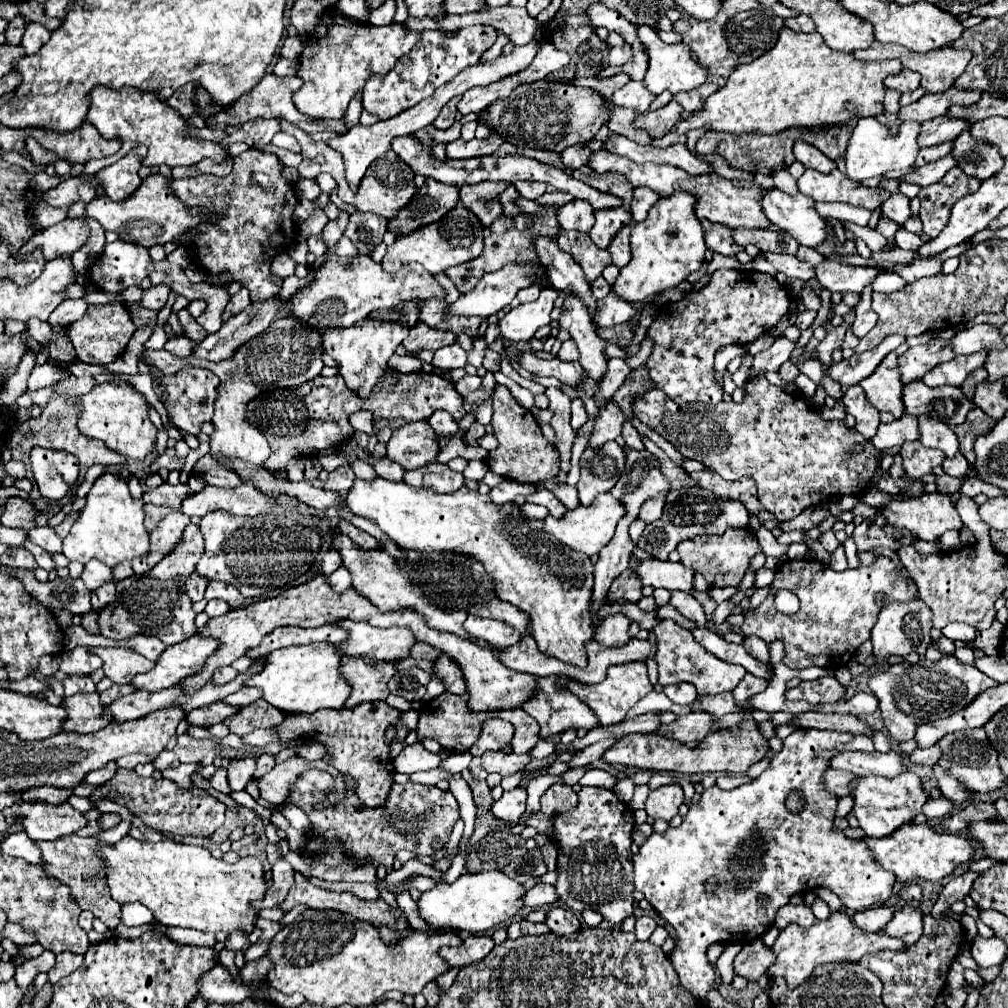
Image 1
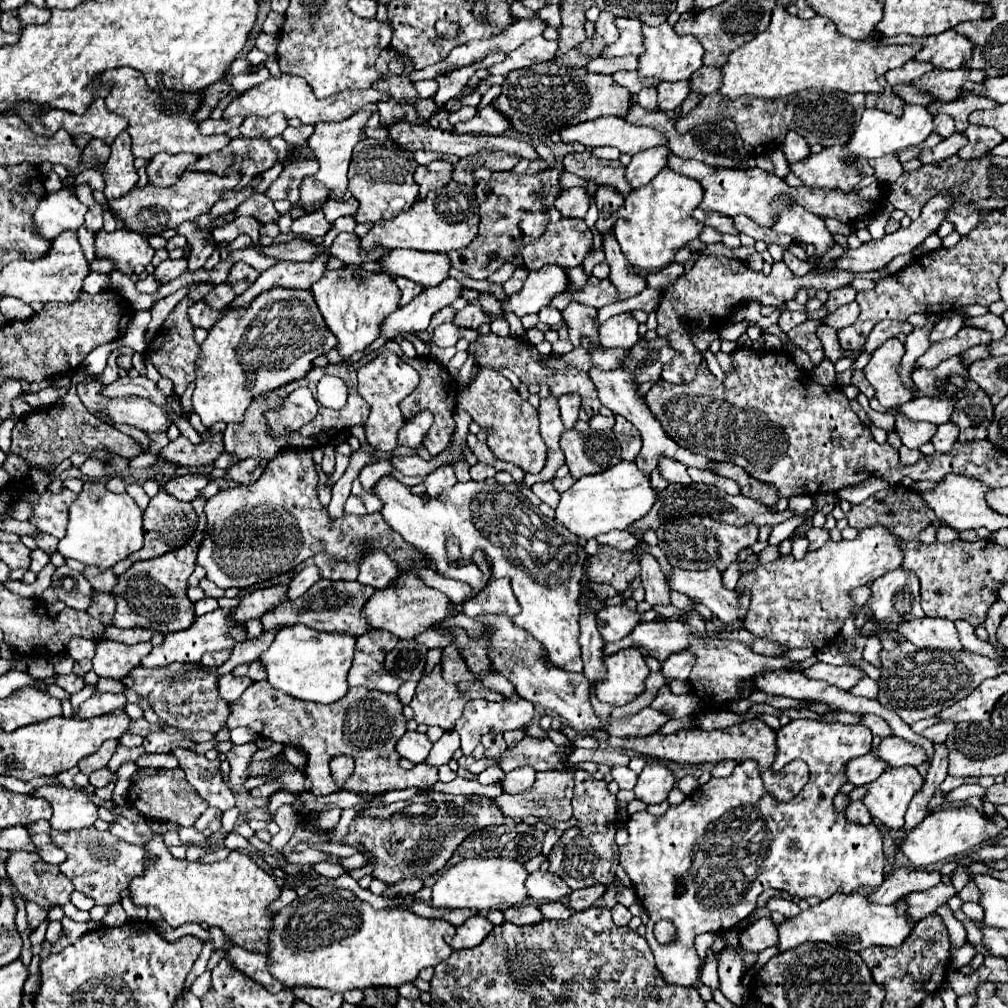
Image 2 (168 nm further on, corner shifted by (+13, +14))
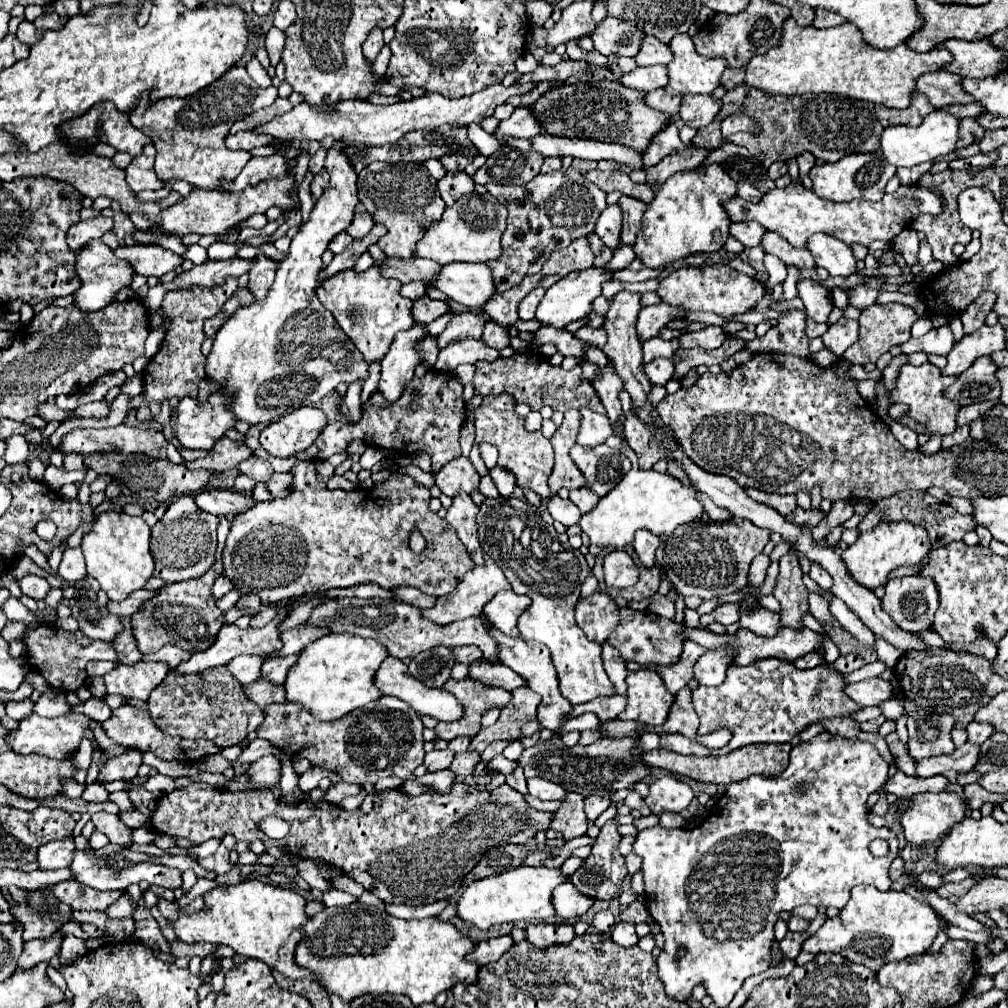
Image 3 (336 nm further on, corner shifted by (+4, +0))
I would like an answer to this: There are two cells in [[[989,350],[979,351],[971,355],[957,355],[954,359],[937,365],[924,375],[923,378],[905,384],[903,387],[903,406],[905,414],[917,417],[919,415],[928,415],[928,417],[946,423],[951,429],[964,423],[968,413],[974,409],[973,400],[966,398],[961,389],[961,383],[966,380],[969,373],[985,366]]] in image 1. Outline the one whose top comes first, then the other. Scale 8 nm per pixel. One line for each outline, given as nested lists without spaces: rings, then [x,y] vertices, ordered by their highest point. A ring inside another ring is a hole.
[[[989,350],[979,351],[971,355],[957,355],[954,359],[937,365],[920,380],[929,387],[941,385],[961,386],[972,371],[985,366]]]
[[[919,379],[903,387],[903,406],[905,414],[928,415],[953,429],[964,423],[975,403],[966,398],[961,386],[929,387]]]

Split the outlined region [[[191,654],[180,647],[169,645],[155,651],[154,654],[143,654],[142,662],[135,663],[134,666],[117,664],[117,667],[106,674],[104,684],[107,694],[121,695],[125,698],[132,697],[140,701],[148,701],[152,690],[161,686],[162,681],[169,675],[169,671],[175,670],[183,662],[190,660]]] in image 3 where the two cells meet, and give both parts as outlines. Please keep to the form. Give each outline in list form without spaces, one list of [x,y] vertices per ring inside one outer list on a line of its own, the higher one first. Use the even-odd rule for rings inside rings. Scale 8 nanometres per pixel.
[[[169,645],[155,651],[154,654],[143,654],[143,660],[146,662],[165,662],[171,670],[181,666],[183,662],[190,660],[191,654],[180,647]]]
[[[142,660],[134,666],[117,664],[117,667],[103,679],[107,694],[132,697],[147,702],[152,690],[161,686],[169,671],[171,668],[168,663]]]

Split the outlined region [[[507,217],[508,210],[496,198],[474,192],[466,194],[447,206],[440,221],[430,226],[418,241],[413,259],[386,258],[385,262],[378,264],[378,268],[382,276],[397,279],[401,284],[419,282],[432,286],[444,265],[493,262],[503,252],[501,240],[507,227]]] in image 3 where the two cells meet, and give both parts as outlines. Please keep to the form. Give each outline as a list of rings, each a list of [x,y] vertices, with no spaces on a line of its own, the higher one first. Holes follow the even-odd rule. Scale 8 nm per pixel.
[[[469,193],[444,210],[442,218],[430,226],[418,241],[415,257],[430,259],[442,266],[451,263],[487,263],[498,259],[503,252],[502,234],[507,227],[508,210],[496,198]]]
[[[415,256],[408,261],[386,258],[385,262],[378,264],[381,275],[386,278],[397,279],[401,284],[419,282],[424,286],[434,284],[442,267],[440,263]]]

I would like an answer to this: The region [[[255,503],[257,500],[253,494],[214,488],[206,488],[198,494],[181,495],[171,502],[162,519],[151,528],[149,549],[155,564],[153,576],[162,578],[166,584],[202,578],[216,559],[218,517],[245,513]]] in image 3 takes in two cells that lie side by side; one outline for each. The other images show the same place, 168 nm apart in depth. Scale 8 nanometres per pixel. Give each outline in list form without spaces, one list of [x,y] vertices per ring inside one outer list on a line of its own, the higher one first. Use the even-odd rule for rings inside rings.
[[[209,489],[195,494],[198,507],[207,514],[220,517],[221,515],[239,515],[250,510],[257,503],[253,494],[245,494],[236,490]]]
[[[181,495],[171,502],[162,519],[151,528],[149,549],[155,564],[153,576],[162,578],[166,584],[202,578],[214,566],[219,518],[202,511],[194,496]]]

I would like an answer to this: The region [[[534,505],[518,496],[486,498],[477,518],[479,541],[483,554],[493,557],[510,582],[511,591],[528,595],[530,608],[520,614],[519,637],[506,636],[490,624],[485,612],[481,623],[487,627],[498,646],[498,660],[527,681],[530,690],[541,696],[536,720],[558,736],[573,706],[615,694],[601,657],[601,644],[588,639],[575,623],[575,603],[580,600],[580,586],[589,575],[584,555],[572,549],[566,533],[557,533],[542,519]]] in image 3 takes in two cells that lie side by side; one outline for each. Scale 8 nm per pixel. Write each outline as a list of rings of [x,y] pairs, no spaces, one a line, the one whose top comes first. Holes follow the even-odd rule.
[[[518,496],[486,498],[479,507],[480,514],[477,518],[479,541],[483,554],[493,557],[502,572],[506,574],[510,582],[511,591],[528,595],[531,599],[530,608],[520,614],[517,622],[519,636],[524,639],[532,639],[550,650],[551,661],[556,668],[561,695],[571,703],[578,706],[597,698],[609,698],[615,694],[614,684],[608,678],[601,657],[601,644],[588,639],[584,631],[575,623],[575,603],[580,600],[580,586],[589,575],[589,567],[584,555],[578,550],[572,549],[566,533],[557,533],[553,525],[549,525],[542,519],[540,511],[534,505],[529,505],[526,500]]]
[[[481,612],[480,617],[481,623],[484,623],[484,626],[491,633],[491,638],[494,638],[495,646],[498,646],[498,660],[504,663],[506,667],[510,667],[511,671],[521,675],[527,681],[530,690],[541,696],[542,701],[536,714],[537,722],[541,727],[550,729],[554,735],[558,736],[559,731],[565,727],[567,718],[573,711],[573,706],[561,695],[558,674],[552,664],[550,650],[547,650],[546,646],[536,640],[526,640],[522,636],[510,637],[502,634],[499,629],[490,624],[485,612]]]

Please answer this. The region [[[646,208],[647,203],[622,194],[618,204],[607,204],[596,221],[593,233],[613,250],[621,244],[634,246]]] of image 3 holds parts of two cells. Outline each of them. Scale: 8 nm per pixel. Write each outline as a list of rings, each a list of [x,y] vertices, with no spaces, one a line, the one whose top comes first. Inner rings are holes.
[[[622,194],[618,200],[618,206],[623,211],[621,244],[634,246],[638,232],[640,232],[642,216],[644,216],[648,204]]]
[[[607,204],[596,221],[595,231],[598,238],[610,249],[617,249],[621,245],[621,232],[623,227],[623,211],[618,204]]]

